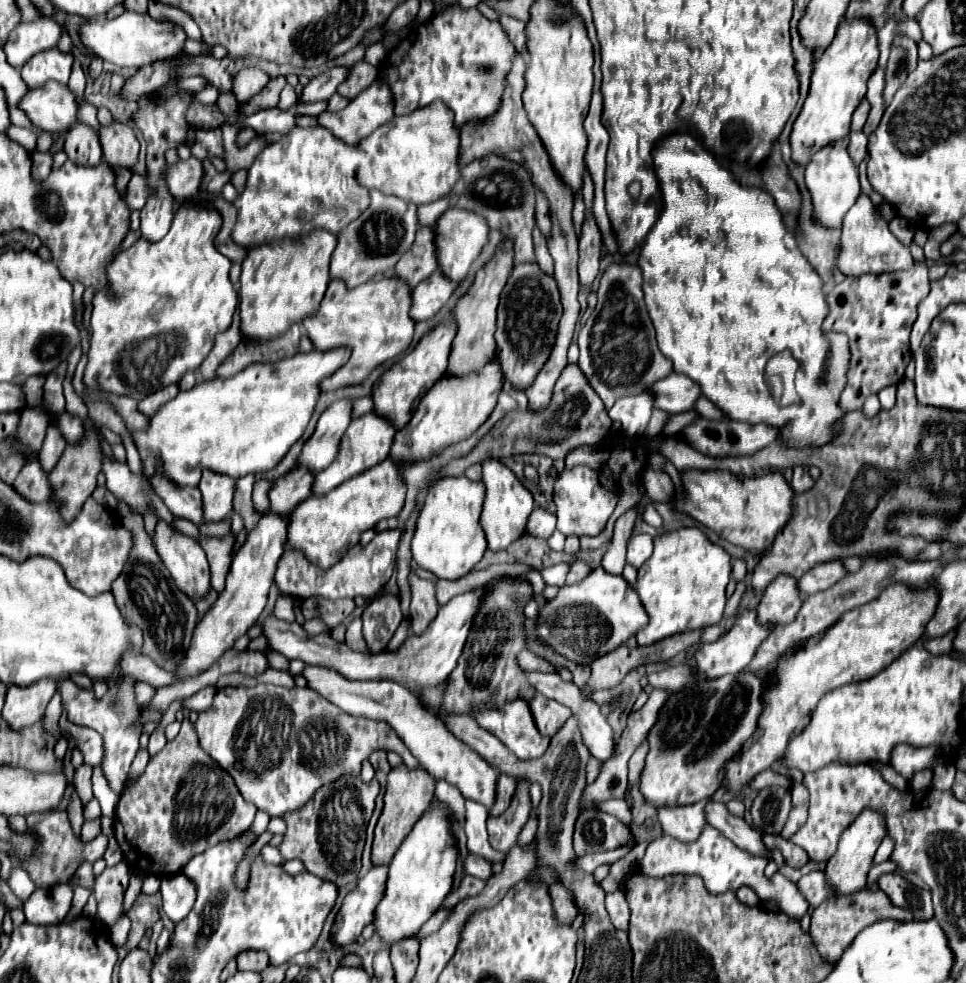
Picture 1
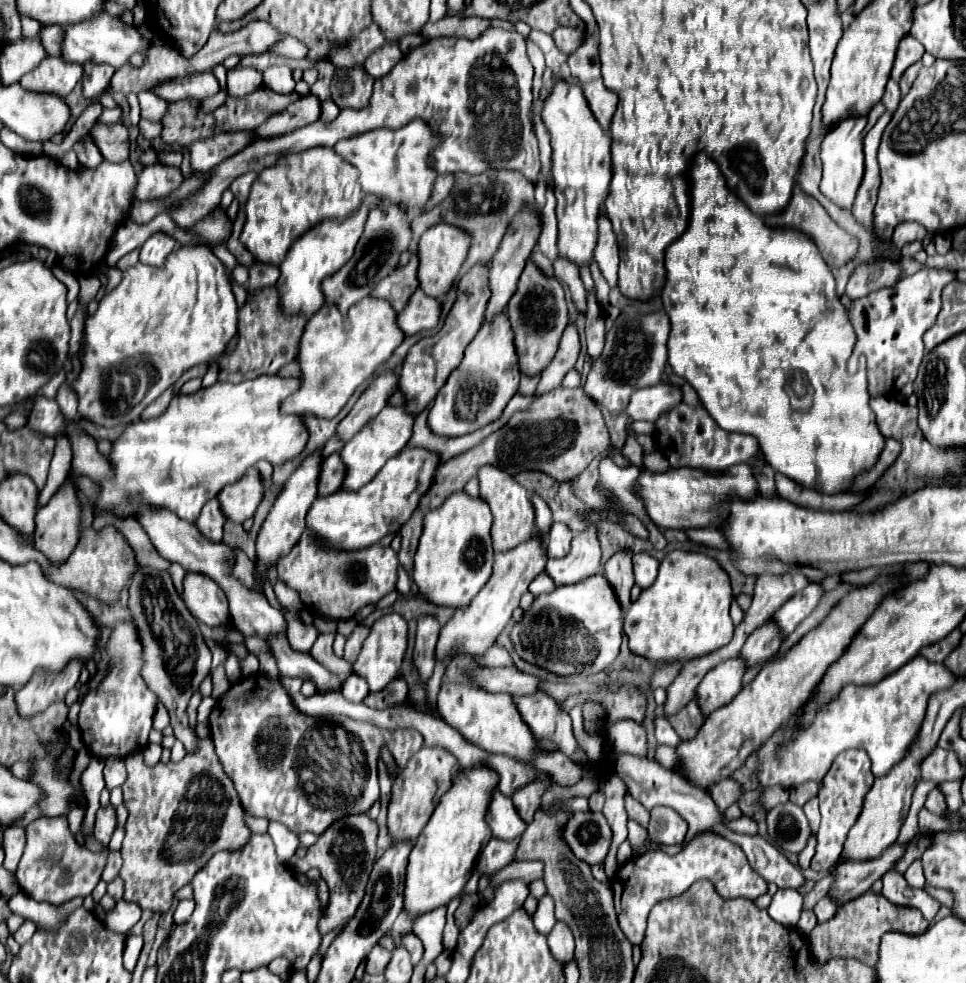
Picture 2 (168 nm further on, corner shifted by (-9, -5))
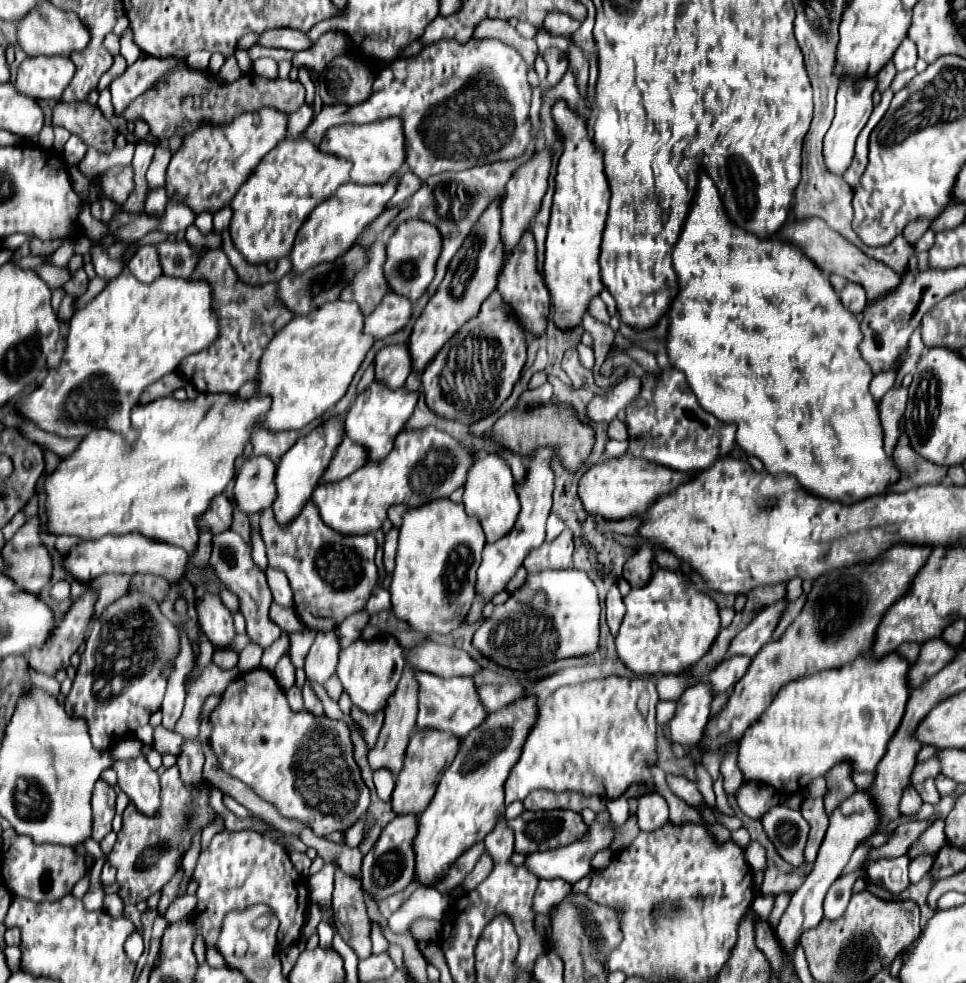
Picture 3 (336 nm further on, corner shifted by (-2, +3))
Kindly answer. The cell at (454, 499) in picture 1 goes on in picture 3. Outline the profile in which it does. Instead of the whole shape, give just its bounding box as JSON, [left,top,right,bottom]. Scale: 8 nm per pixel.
[389,500,485,634]

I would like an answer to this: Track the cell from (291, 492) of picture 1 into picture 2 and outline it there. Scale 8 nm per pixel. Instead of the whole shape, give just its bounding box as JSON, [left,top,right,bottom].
[318,452,344,498]

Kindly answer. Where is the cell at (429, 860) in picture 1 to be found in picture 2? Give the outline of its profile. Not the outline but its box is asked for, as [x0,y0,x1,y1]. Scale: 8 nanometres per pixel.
[404,768,498,922]

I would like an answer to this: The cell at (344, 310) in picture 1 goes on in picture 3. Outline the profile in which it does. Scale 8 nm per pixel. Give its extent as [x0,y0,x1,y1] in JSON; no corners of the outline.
[257,300,373,432]

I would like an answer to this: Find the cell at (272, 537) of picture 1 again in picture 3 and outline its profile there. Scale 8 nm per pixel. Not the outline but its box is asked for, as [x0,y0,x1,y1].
[273,416,345,524]

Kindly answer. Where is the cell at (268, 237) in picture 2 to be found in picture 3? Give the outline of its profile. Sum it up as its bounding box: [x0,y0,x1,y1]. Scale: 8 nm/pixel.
[229,138,349,264]

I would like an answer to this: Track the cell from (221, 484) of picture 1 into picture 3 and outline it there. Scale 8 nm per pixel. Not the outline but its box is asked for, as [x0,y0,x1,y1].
[233,456,275,514]

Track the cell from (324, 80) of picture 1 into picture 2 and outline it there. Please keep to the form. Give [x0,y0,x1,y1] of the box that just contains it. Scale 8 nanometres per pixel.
[256,94,320,138]

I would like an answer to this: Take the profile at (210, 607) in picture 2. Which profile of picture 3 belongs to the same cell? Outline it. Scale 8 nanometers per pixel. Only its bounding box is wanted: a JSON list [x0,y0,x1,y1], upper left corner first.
[197,594,235,650]

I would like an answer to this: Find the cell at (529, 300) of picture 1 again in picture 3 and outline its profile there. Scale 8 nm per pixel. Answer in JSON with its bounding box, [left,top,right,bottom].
[497,230,551,336]

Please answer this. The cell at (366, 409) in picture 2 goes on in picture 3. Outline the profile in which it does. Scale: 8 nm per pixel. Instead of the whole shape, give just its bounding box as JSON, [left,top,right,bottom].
[375,344,411,388]

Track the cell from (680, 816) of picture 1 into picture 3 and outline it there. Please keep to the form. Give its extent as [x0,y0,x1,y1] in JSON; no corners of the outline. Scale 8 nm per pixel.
[637,794,669,832]

